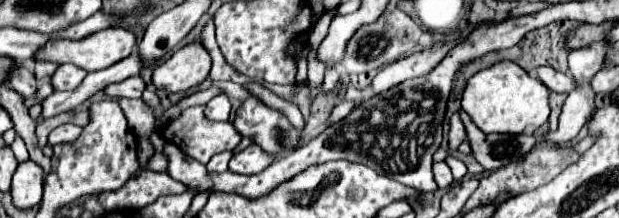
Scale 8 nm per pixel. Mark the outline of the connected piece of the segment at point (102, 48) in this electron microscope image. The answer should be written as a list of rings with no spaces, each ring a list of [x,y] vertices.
[[[111,27],[103,29],[99,33],[93,33],[81,41],[69,41],[69,39],[59,39],[59,41],[49,41],[39,53],[37,59],[45,61],[55,61],[55,63],[75,63],[83,67],[85,71],[101,71],[105,67],[111,67],[113,63],[129,57],[137,47],[137,39],[129,29],[123,27]]]

